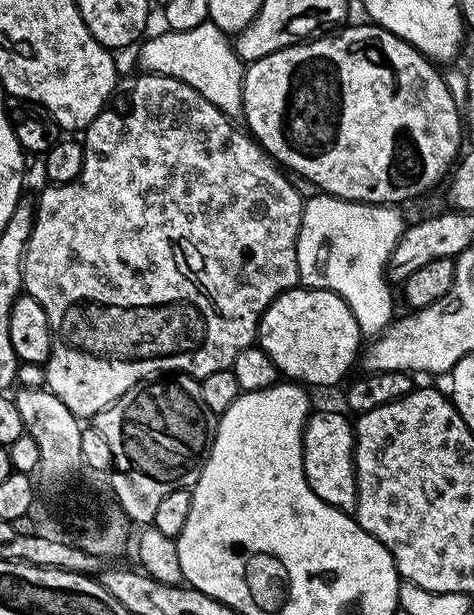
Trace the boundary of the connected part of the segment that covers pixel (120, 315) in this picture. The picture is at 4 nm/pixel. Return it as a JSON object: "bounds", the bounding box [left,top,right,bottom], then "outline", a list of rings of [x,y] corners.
{"bounds":[23,73,304,421],"outline":[[[143,73],[138,77],[140,79],[131,87],[131,104],[124,115],[104,109],[85,128],[81,139],[85,165],[81,165],[81,173],[68,183],[44,186],[39,199],[34,200],[35,224],[23,254],[23,291],[32,295],[41,309],[45,309],[51,326],[51,352],[45,364],[45,387],[83,421],[113,405],[129,389],[164,373],[192,375],[201,380],[209,373],[230,369],[237,353],[256,342],[259,322],[267,306],[281,293],[300,286],[295,241],[301,229],[304,196],[299,196],[298,189],[286,179],[288,176],[272,162],[254,138],[227,119],[217,105],[205,101],[197,89],[164,75]]]}

